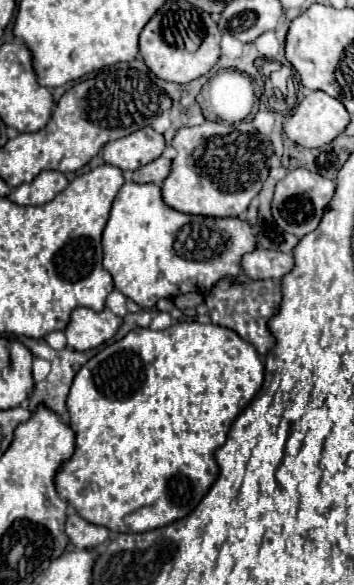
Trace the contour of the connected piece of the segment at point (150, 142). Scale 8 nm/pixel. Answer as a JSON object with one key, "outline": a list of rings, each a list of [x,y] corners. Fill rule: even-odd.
{"outline":[[[150,126],[136,130],[124,138],[112,140],[102,148],[102,158],[120,170],[136,170],[146,162],[152,162],[164,150],[164,136]]]}

